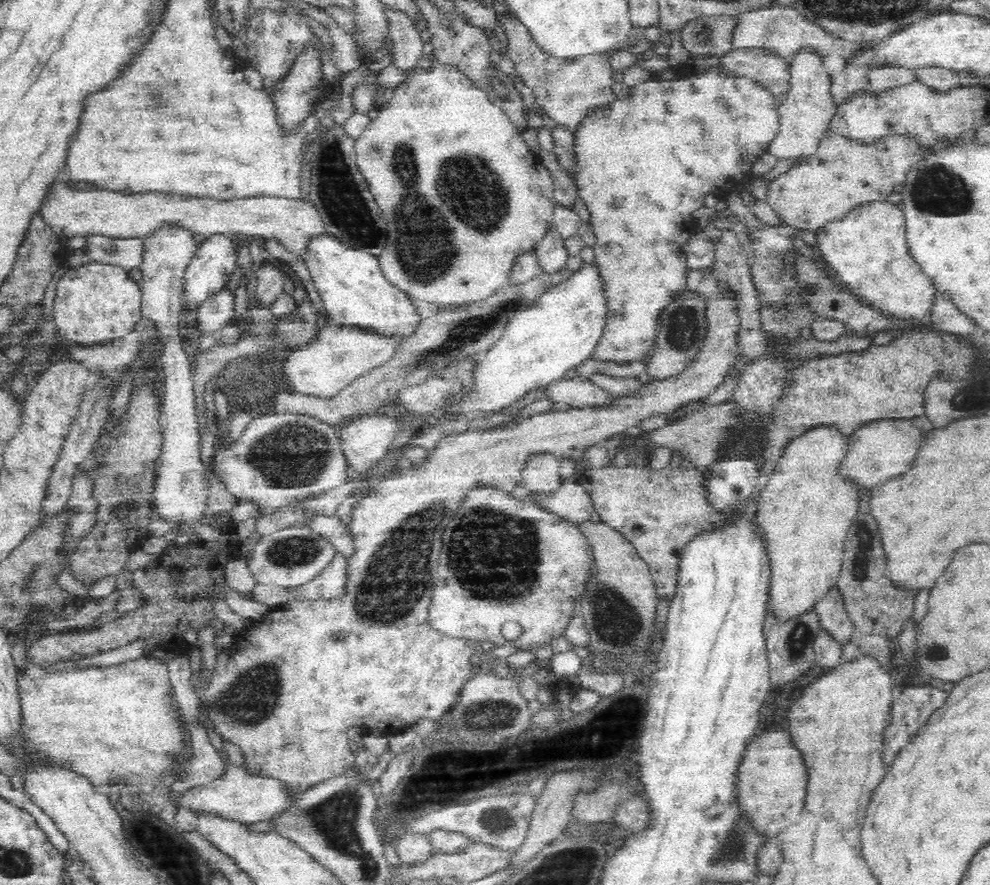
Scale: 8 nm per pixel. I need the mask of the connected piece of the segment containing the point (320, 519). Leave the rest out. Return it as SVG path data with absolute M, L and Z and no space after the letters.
M318 515L308 519L305 525L325 536L344 557L352 558L356 554L352 530L349 525L342 524L340 516Z

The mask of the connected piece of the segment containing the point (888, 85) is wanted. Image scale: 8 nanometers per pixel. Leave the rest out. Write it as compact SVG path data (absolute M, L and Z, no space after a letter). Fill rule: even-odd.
M896 66L870 68L866 74L868 85L864 92L870 95L878 95L898 86L906 86L917 80L914 72L915 70Z

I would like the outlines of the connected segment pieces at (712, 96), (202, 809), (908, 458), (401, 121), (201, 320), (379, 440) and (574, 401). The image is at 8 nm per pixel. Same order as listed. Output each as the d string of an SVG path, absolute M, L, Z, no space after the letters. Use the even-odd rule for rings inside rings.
M716 66L707 68L704 74L690 71L673 81L653 76L633 88L630 96L618 97L606 106L592 109L574 133L575 183L589 210L588 223L596 238L593 264L598 267L606 297L606 324L590 358L618 365L645 362L653 355L661 312L687 290L686 274L690 268L685 246L690 234L698 229L692 212L705 206L704 196L716 192L722 186L721 181L738 184L752 175L752 164L768 151L768 142L778 134L774 95L750 78L725 76ZM750 106L754 110L746 116Z
M230 763L220 778L208 784L192 786L174 806L176 809L190 809L196 813L196 816L212 813L216 817L246 825L268 820L270 816L282 812L290 802L292 802L292 793L288 792L282 781L254 775L245 766L240 767Z
M911 419L871 421L848 437L847 452L838 473L851 482L874 488L910 470L920 454L922 438L923 432Z
M440 62L429 64L427 69L416 68L408 78L395 89L393 97L385 108L378 108L378 116L371 120L362 136L355 140L357 163L368 183L375 201L383 210L388 224L386 246L379 256L379 265L385 277L394 286L403 290L415 300L433 302L439 306L464 306L490 298L498 288L509 283L512 268L520 255L532 253L533 248L544 238L553 225L553 214L557 202L553 198L553 178L546 168L541 167L538 154L528 148L523 133L513 124L509 116L488 97L484 89L473 86L466 74L452 65ZM450 162L482 162L482 166L448 166Z
M222 288L214 292L210 298L200 302L196 311L196 327L203 332L220 330L234 314L234 302L232 292L228 288Z
M381 412L374 415L362 415L338 427L339 442L348 466L346 471L348 478L346 478L345 484L358 485L360 481L368 478L368 471L390 451L391 443L399 430L397 422L398 418L395 416L385 415Z
M556 379L545 388L548 398L554 402L564 402L570 408L584 408L613 405L616 401L602 386L589 379Z

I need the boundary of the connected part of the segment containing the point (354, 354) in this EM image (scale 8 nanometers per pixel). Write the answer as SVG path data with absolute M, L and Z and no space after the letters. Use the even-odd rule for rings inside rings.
M329 323L320 328L317 339L308 346L291 351L281 373L292 393L332 398L362 374L390 360L401 342L396 337L376 335L355 326Z

